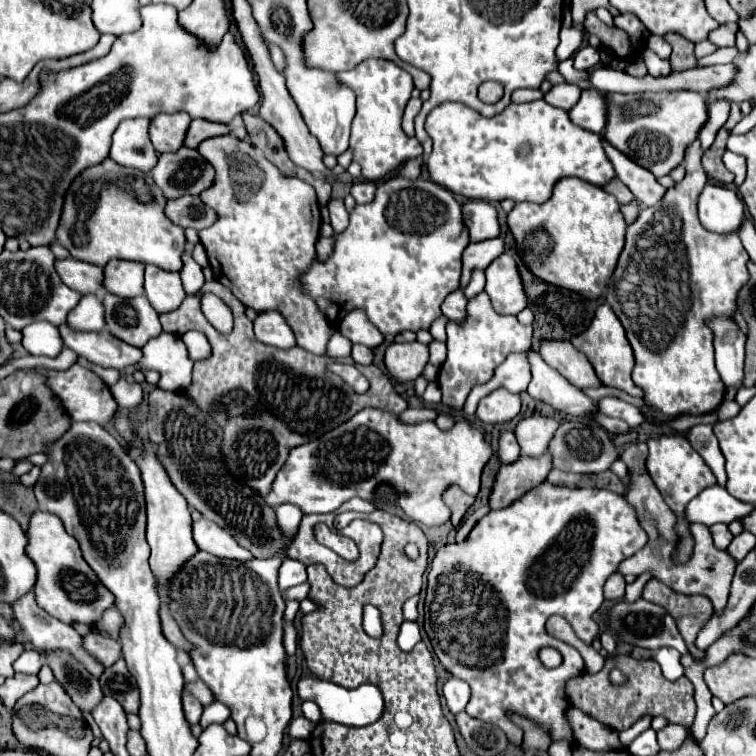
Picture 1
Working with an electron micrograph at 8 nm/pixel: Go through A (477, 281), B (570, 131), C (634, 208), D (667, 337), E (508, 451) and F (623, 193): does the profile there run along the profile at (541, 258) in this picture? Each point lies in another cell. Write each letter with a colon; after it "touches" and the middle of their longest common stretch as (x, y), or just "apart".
A: apart
B: touches (554, 188)
C: touches (622, 215)
D: touches (617, 259)
E: apart
F: touches (611, 194)

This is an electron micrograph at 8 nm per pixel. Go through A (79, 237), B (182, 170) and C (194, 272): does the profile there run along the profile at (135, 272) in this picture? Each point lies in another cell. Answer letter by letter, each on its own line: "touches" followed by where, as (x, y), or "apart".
A: touches (124, 259)
B: apart
C: apart

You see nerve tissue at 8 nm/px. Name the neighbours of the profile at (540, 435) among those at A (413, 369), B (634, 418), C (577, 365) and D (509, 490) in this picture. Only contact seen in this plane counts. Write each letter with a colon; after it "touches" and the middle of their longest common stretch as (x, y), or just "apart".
A: apart
B: apart
C: apart
D: touches (532, 456)

